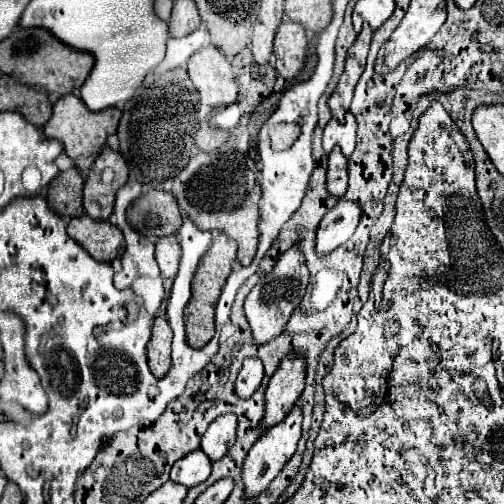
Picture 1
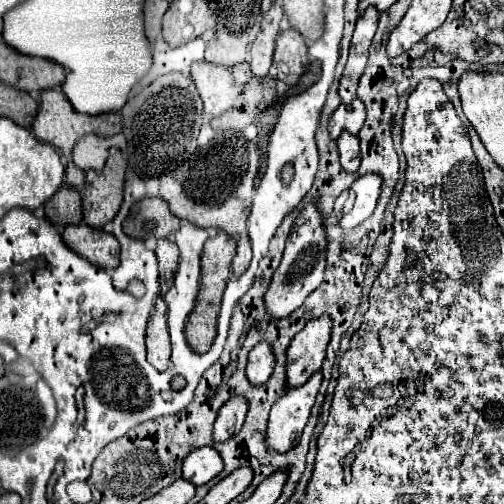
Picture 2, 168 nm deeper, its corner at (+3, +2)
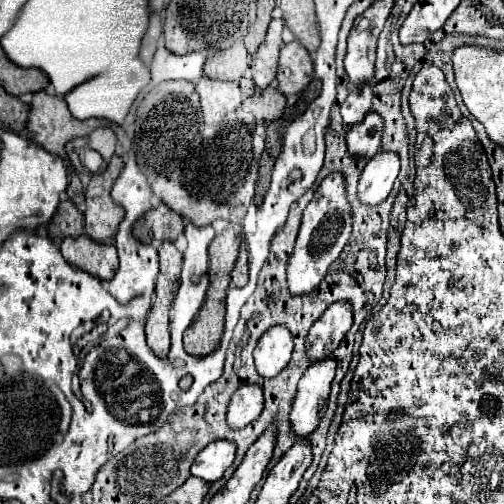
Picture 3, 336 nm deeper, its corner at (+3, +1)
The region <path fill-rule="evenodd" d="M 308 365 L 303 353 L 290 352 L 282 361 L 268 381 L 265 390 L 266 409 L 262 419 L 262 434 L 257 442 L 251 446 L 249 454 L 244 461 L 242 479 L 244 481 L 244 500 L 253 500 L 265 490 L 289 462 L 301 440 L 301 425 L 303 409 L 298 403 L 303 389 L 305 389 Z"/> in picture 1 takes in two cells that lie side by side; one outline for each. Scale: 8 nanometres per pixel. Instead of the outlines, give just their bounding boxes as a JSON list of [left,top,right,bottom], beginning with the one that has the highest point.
[[263,352,308,431],[242,402,303,500]]

